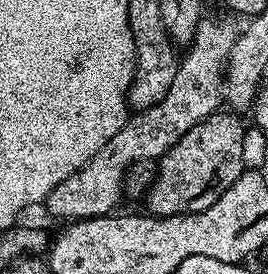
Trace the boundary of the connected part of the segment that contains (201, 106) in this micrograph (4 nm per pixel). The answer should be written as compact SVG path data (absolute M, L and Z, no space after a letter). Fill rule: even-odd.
M204 17L197 27L197 33L190 43L188 51L180 58L177 77L173 77L173 85L165 93L165 97L157 105L144 111L135 111L121 129L117 129L108 143L77 173L65 177L57 189L48 193L45 208L55 219L74 221L77 219L96 219L102 215L110 215L116 210L119 198L123 195L123 182L127 179L127 170L131 166L141 165L146 159L160 160L163 154L193 125L205 121L205 117L220 110L223 98L223 77L227 74L227 62L237 38L236 28L222 23L219 19Z

